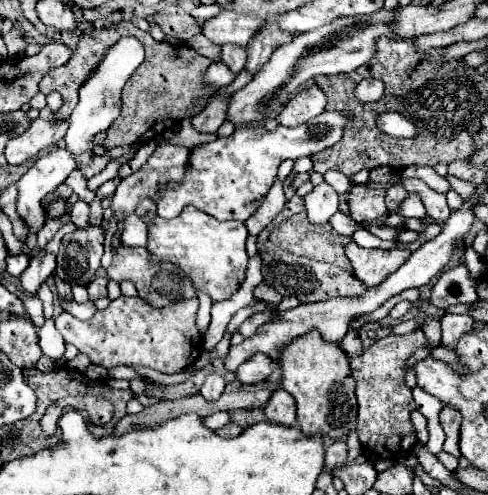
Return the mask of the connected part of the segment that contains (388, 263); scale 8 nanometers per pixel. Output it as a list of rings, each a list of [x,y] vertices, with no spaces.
[[[354,241],[346,245],[346,255],[352,261],[354,275],[366,285],[378,285],[390,273],[394,273],[400,265],[406,263],[410,257],[410,249],[364,249],[358,247]]]

